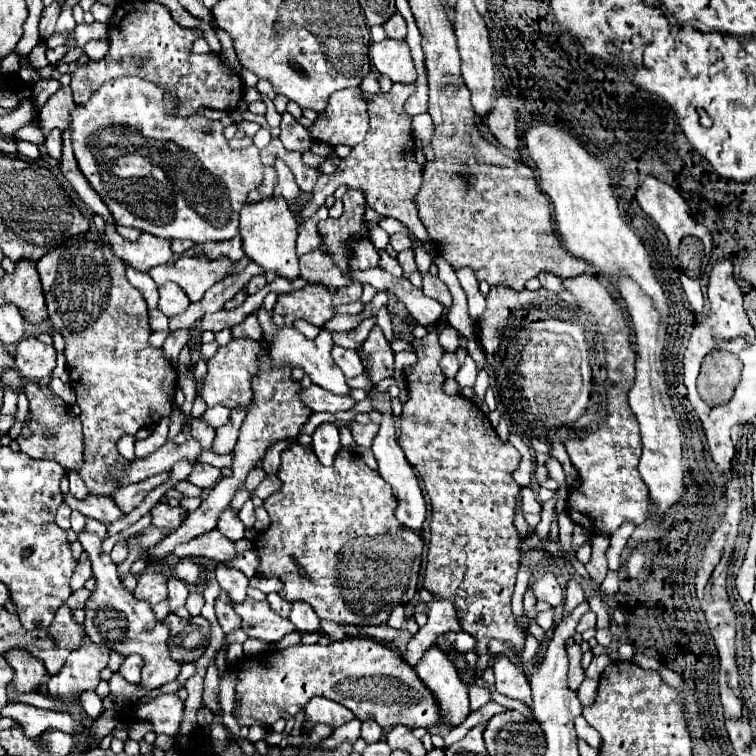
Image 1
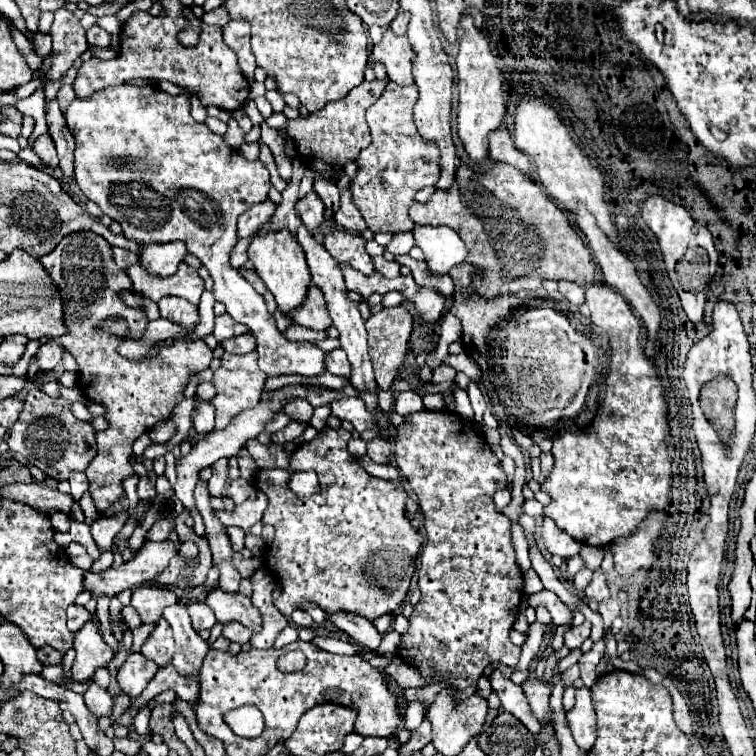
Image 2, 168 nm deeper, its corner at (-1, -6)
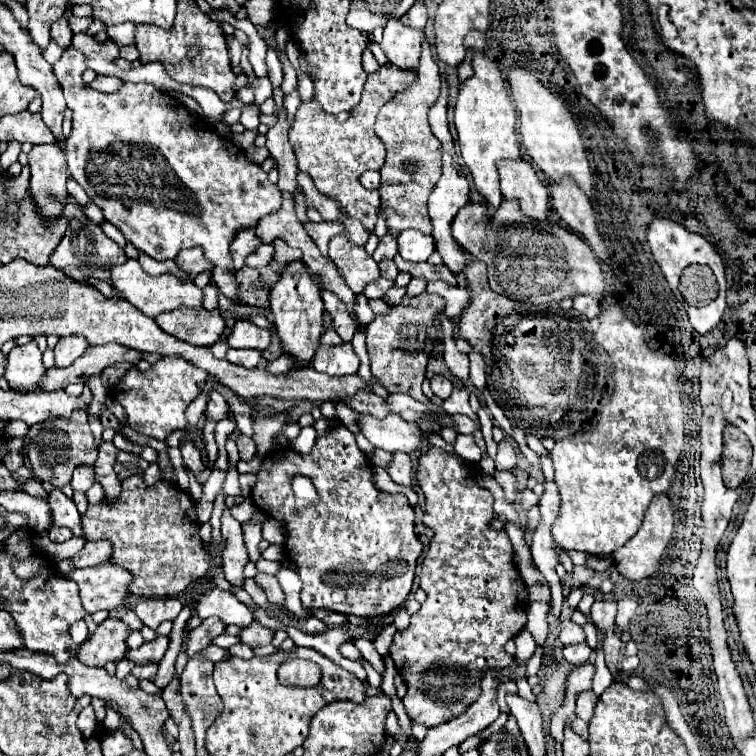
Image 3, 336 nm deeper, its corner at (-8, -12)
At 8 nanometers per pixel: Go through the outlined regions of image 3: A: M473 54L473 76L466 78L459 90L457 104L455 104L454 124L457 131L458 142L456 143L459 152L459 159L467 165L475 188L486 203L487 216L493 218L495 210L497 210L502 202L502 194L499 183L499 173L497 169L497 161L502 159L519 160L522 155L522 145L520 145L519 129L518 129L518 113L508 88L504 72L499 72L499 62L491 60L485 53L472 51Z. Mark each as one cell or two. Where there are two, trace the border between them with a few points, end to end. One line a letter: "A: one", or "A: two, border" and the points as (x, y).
A: one

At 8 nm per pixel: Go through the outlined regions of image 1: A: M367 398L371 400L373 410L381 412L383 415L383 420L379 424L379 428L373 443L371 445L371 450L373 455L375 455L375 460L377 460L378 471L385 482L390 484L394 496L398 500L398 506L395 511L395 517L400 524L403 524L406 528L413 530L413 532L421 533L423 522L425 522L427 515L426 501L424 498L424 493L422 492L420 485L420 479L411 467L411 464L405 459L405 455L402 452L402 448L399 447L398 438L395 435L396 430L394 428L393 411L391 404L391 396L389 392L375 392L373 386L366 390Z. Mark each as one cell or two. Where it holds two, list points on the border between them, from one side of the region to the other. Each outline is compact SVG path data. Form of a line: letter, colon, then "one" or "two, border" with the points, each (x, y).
A: one

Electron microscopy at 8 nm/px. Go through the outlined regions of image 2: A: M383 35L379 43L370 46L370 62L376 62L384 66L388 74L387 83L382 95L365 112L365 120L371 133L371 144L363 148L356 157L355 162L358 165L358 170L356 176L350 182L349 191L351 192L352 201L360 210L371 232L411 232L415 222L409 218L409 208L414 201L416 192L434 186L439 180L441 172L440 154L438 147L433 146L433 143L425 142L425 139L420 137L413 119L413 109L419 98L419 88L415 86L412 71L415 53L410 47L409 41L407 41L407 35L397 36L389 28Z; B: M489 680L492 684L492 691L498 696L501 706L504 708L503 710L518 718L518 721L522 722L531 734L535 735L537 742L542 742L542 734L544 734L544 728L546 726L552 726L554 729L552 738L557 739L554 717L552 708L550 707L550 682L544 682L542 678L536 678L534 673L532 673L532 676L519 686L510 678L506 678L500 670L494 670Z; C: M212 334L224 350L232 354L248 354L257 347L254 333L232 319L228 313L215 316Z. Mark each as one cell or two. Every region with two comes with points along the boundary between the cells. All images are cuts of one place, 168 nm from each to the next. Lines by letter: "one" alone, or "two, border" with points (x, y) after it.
A: two, border (387, 81), (391, 80), (399, 85), (414, 85)
B: two, border (521, 686), (532, 715), (540, 724), (539, 730), (534, 734)
C: two, border (248, 331), (233, 335), (220, 342)

